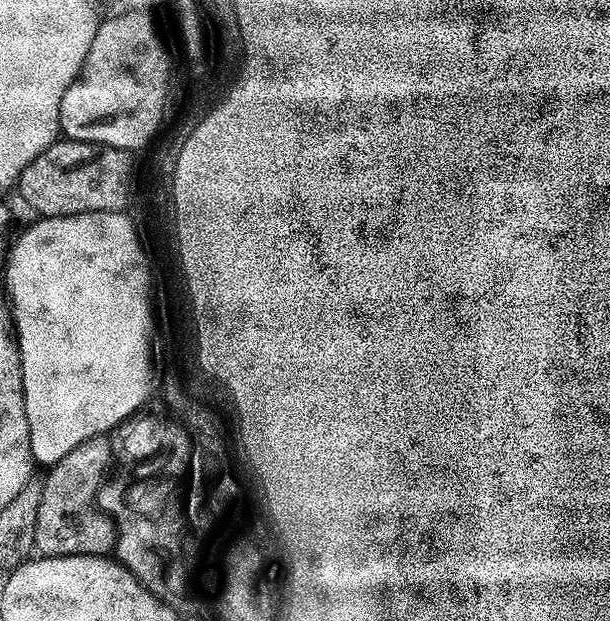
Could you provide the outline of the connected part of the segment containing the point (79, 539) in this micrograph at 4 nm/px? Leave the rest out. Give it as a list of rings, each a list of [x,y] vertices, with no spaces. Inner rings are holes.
[[[103,435],[80,444],[70,454],[66,454],[66,458],[47,469],[48,477],[42,480],[40,489],[38,526],[34,534],[35,551],[40,556],[108,556],[115,549],[116,525],[112,517],[98,507],[98,500],[96,504],[96,495],[100,492],[104,471],[113,460],[111,442],[107,435]]]

